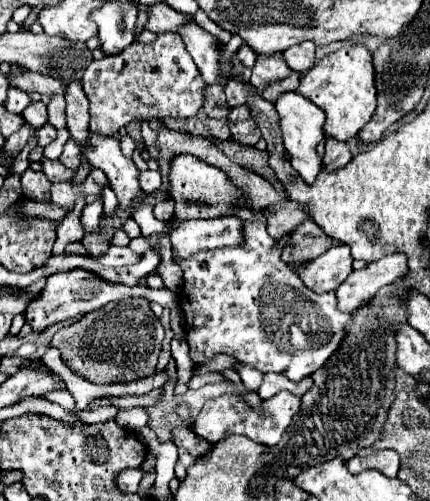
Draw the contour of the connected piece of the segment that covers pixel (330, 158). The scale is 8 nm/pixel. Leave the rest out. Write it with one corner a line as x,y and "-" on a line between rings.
325,140
325,154
323,154
323,168
327,172
339,170
343,168
347,162
351,160
349,148
345,142
337,142
337,140

